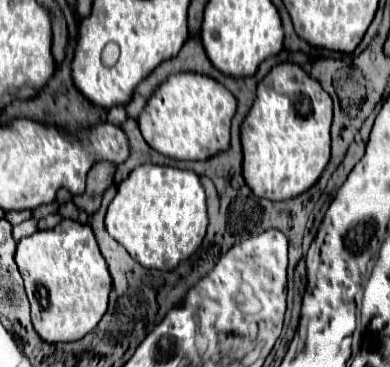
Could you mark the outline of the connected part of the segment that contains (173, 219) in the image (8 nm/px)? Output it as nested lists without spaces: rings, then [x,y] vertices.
[[[140,165],[120,185],[106,213],[106,231],[146,269],[174,269],[180,261],[188,259],[206,235],[206,195],[200,177],[194,171],[180,171],[174,167]]]

